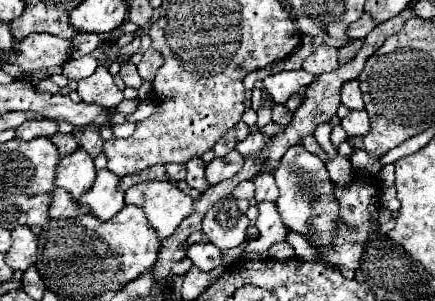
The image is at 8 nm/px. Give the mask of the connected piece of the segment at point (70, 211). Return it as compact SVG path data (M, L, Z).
M55 188L53 200L49 204L49 218L71 218L71 216L79 216L79 214L87 214L87 208L79 206L75 200L71 200L71 196L67 196L67 190Z

